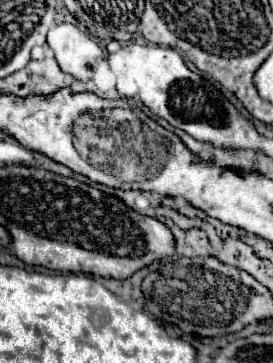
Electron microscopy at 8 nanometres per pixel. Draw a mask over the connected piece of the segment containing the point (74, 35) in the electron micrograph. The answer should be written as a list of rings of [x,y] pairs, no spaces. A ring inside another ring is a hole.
[[[68,22],[50,28],[48,44],[56,54],[60,70],[80,82],[88,82],[98,64],[104,60],[102,48],[78,26]]]

